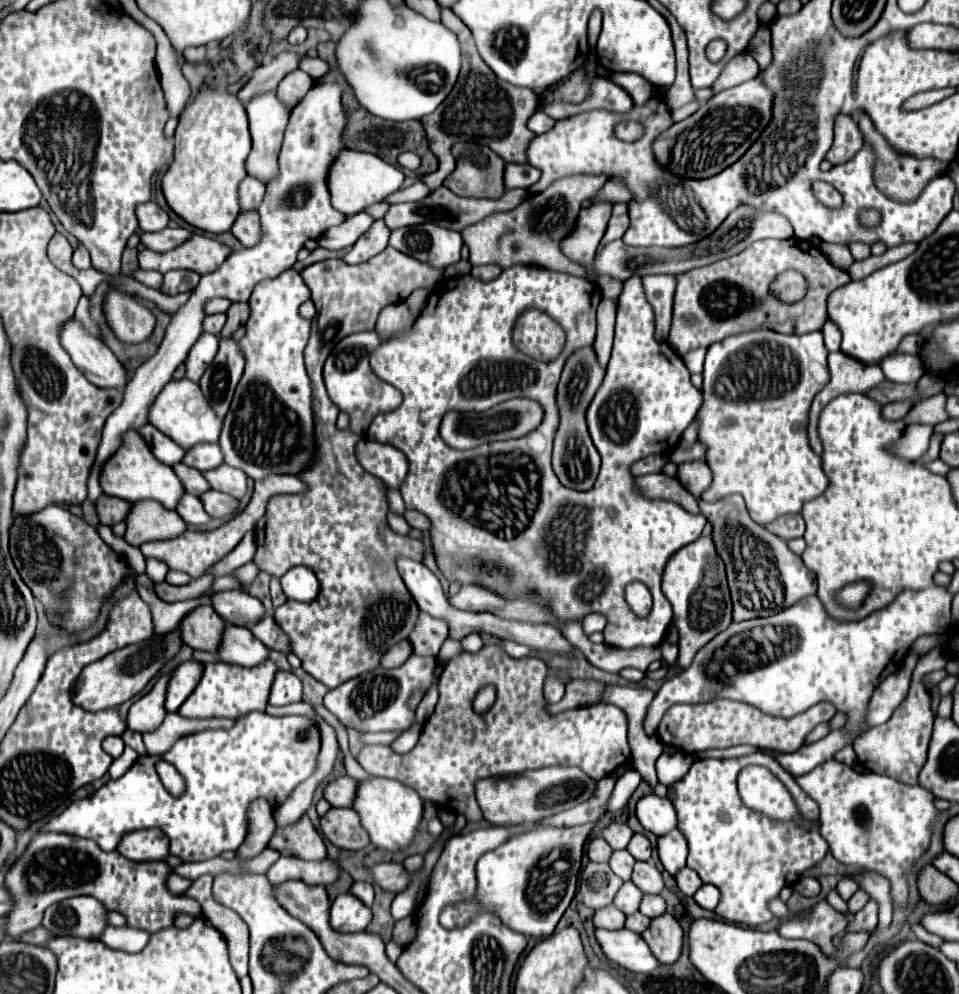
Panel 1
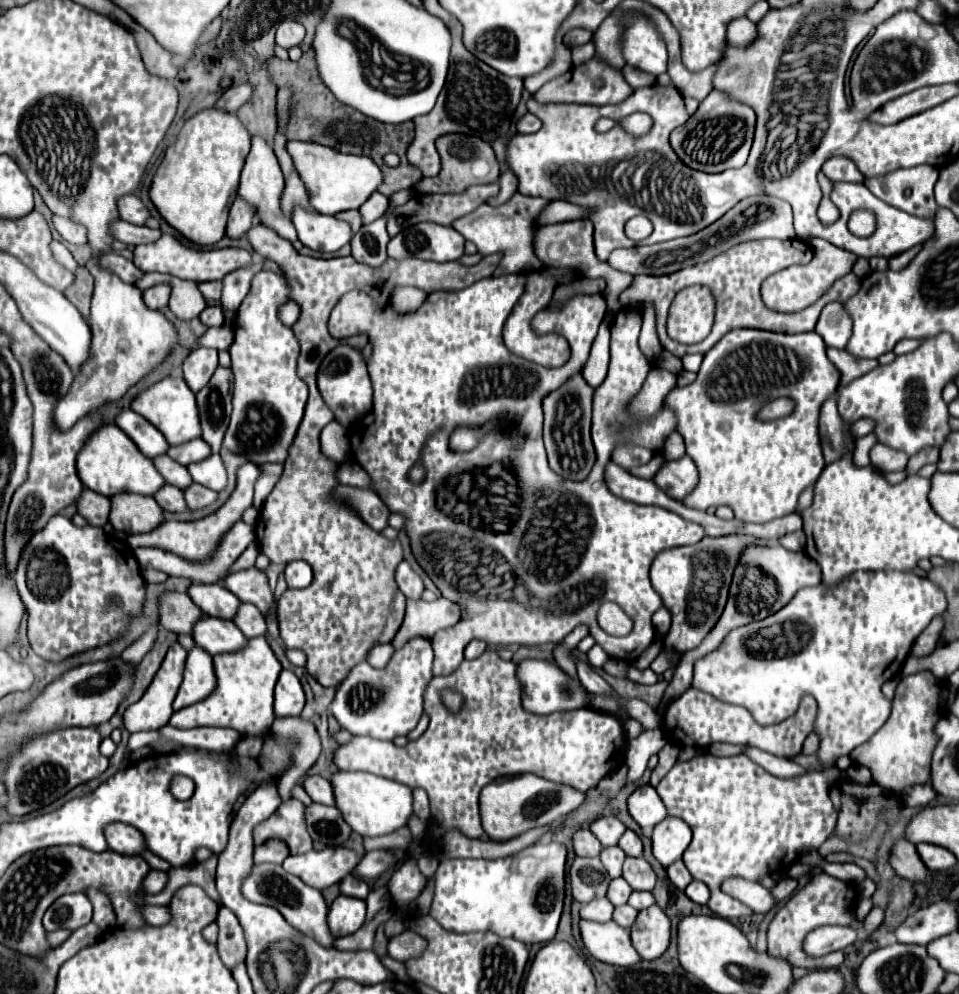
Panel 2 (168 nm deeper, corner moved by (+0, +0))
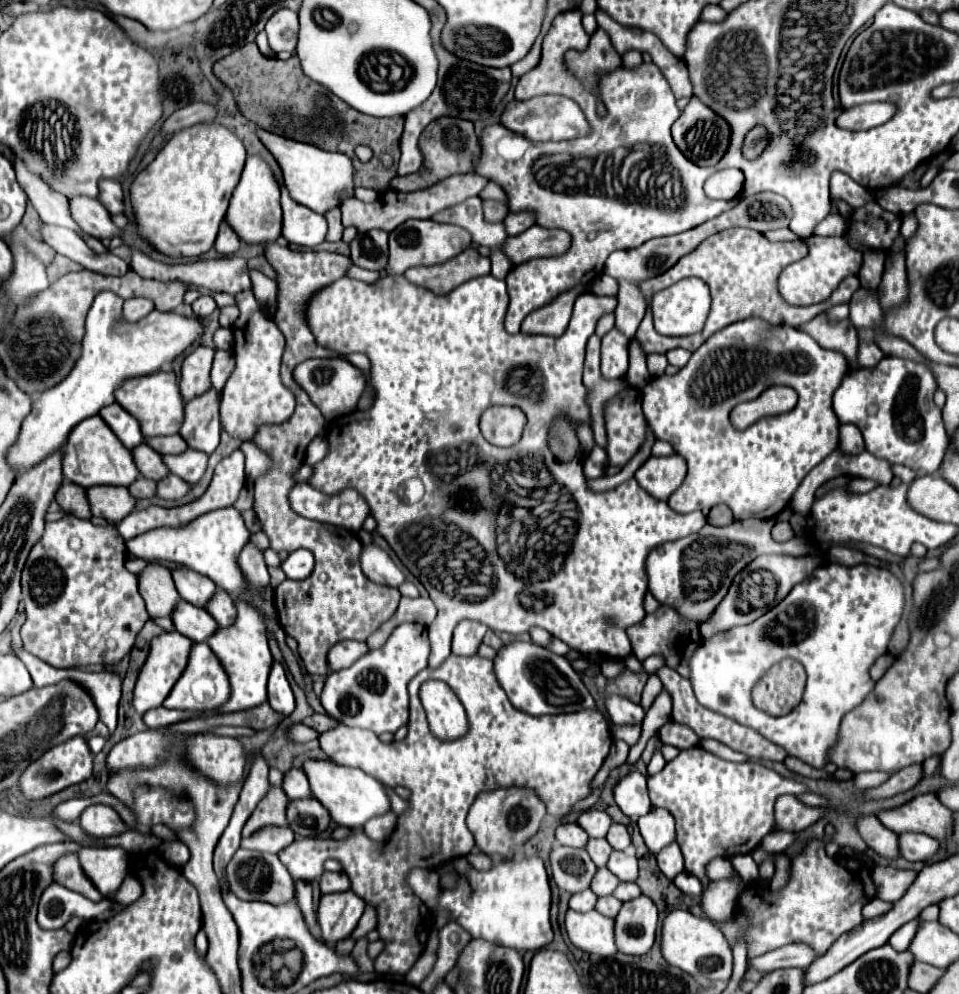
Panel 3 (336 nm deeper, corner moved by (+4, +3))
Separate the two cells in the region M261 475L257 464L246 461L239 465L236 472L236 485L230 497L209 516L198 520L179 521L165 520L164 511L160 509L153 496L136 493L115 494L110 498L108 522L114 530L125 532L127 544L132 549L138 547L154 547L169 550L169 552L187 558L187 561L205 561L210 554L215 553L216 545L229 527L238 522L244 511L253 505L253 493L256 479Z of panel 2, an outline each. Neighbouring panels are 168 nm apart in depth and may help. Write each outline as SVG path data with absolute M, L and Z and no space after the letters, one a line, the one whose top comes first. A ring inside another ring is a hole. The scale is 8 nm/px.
M246 461L245 464L239 465L236 472L236 485L230 497L209 516L204 516L198 520L179 521L165 520L159 526L140 534L127 535L127 544L132 549L138 547L154 547L169 550L169 552L187 558L187 561L205 561L210 554L215 553L216 545L229 527L238 522L243 516L244 511L253 505L253 493L256 479L261 475L261 469L257 464Z
M136 493L115 494L110 498L108 522L126 535L150 532L164 521L164 511L153 496Z

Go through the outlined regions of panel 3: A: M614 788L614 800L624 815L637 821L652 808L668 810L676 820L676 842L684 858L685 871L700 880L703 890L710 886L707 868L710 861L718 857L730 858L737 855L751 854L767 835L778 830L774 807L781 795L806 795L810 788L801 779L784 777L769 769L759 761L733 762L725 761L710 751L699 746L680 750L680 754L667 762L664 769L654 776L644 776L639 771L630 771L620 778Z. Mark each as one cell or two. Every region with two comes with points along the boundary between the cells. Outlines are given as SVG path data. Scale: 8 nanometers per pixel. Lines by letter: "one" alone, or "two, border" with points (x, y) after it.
A: two, border (647, 776), (646, 788), (653, 807)

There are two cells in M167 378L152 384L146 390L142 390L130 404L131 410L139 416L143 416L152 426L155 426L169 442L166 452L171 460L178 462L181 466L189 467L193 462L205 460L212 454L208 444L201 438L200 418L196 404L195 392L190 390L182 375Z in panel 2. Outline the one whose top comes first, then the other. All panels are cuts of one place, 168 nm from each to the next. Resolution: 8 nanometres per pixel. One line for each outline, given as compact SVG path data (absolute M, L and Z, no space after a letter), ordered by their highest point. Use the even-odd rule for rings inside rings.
M170 375L152 384L146 390L142 390L132 400L130 408L155 426L169 442L169 446L178 446L201 437L201 426L195 392L190 390L182 375L178 375L178 378L173 378L173 376Z
M201 437L185 442L185 444L182 445L169 446L166 452L166 455L168 455L171 460L186 467L189 467L189 464L193 464L193 462L205 460L205 458L208 458L211 454L211 449L209 449L208 444L206 444Z

